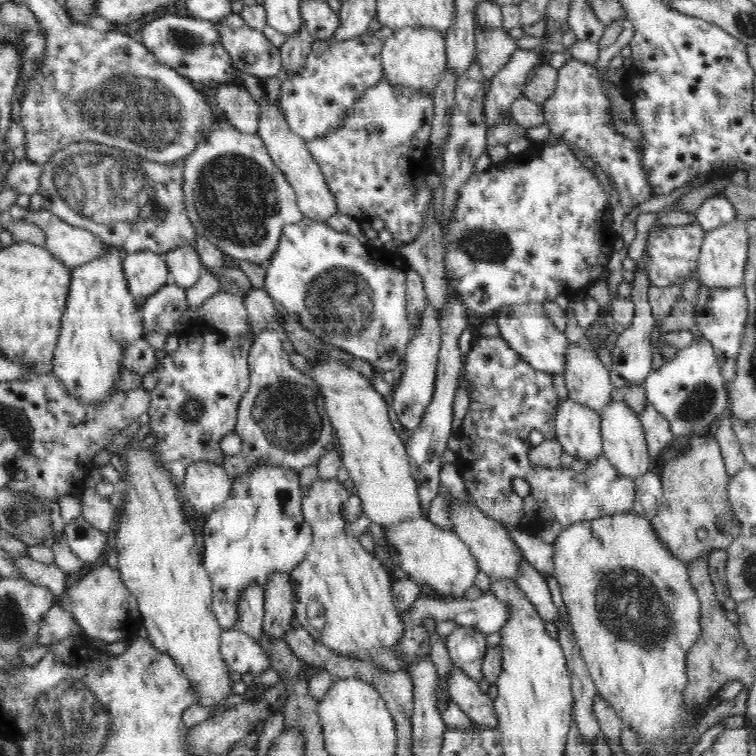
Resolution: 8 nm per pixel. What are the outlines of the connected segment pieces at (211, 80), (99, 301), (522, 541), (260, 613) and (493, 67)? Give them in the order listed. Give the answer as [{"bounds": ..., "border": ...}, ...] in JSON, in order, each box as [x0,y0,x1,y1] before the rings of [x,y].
[{"bounds":[141,14,236,88],"border":[[[174,14],[162,15],[142,27],[141,44],[156,57],[161,65],[170,66],[180,76],[192,82],[202,82],[210,88],[236,82],[234,66],[229,54],[220,44],[217,22],[204,21],[197,17],[184,18]]]},{"bounds":[50,246,143,403],"border":[[[108,246],[89,263],[71,269],[59,345],[50,370],[85,403],[96,403],[117,391],[121,356],[131,342],[143,336],[143,313],[124,274],[124,255],[121,248]]]},{"bounds":[508,529,554,576],"border":[[[518,529],[508,531],[516,546],[522,551],[523,557],[536,568],[538,573],[542,576],[554,573],[553,544],[538,538],[536,534],[525,533]]]},{"bounds":[236,583,264,641],"border":[[[254,583],[242,590],[237,602],[239,617],[236,629],[257,641],[264,635],[264,604],[264,587]]]},{"bounds":[474,27,518,79],"border":[[[502,27],[490,32],[476,32],[474,36],[475,60],[478,61],[482,74],[491,79],[506,66],[512,53],[518,49],[516,41]]]}]

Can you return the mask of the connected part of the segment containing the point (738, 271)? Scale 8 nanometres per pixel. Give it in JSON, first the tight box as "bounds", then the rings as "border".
{"bounds":[695,216,748,288],"border":[[[742,216],[707,231],[701,246],[695,279],[709,287],[742,288],[744,269],[748,262],[748,245],[747,222]]]}

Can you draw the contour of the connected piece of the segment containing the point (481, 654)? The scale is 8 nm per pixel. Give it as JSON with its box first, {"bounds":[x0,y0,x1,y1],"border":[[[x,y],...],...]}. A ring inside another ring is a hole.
{"bounds":[446,627,487,680],"border":[[[456,627],[448,636],[446,646],[455,668],[465,672],[472,680],[482,680],[481,668],[487,651],[486,638],[473,627]]]}

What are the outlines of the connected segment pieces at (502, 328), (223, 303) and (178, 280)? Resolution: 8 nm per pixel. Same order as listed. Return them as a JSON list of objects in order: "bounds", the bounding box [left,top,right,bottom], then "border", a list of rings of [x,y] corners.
[{"bounds":[495,309,570,376],"border":[[[500,309],[495,313],[495,319],[500,332],[499,336],[508,343],[509,349],[520,355],[522,361],[552,376],[564,374],[570,343],[564,332],[560,332],[554,326],[550,317],[537,309]]]},{"bounds":[197,291,254,337],"border":[[[218,291],[197,307],[197,316],[208,321],[222,335],[235,337],[254,335],[243,297]]]},{"bounds":[166,245,203,289],"border":[[[188,245],[177,246],[166,252],[166,264],[171,281],[185,289],[198,282],[203,270],[197,250]]]}]

